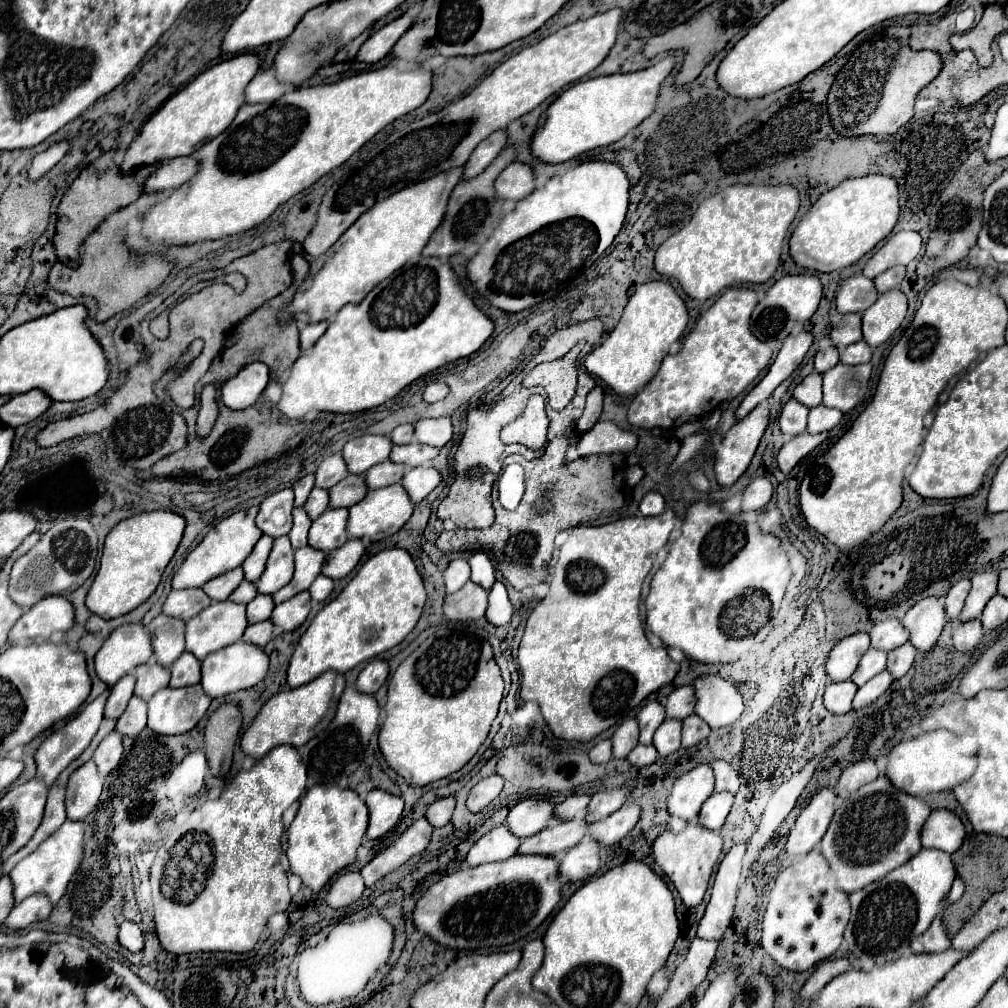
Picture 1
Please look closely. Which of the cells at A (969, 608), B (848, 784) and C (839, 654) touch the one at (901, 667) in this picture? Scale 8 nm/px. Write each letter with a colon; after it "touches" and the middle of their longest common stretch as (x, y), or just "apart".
A: apart
B: apart
C: apart

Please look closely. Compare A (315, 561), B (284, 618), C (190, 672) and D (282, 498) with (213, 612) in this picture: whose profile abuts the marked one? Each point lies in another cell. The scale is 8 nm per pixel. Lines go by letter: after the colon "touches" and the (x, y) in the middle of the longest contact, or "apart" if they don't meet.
A: apart
B: apart
C: touches (193, 655)
D: apart

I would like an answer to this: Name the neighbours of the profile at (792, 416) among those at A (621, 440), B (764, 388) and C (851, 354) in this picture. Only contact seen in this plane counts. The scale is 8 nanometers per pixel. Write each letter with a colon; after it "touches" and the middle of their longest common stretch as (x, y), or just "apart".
A: apart
B: apart
C: apart

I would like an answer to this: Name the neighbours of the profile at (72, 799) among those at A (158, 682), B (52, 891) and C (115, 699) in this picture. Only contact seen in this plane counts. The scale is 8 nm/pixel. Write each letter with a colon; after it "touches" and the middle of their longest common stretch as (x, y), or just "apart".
A: apart
B: touches (74, 820)
C: apart

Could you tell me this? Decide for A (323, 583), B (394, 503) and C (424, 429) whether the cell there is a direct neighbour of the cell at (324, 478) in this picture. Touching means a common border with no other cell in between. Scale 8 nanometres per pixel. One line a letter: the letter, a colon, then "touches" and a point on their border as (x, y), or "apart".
A: apart
B: apart
C: apart

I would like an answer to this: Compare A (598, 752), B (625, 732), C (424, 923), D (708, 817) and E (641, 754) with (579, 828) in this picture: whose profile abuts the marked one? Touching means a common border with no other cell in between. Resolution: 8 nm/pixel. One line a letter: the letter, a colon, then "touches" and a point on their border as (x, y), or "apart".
A: apart
B: apart
C: touches (537, 853)
D: apart
E: apart

